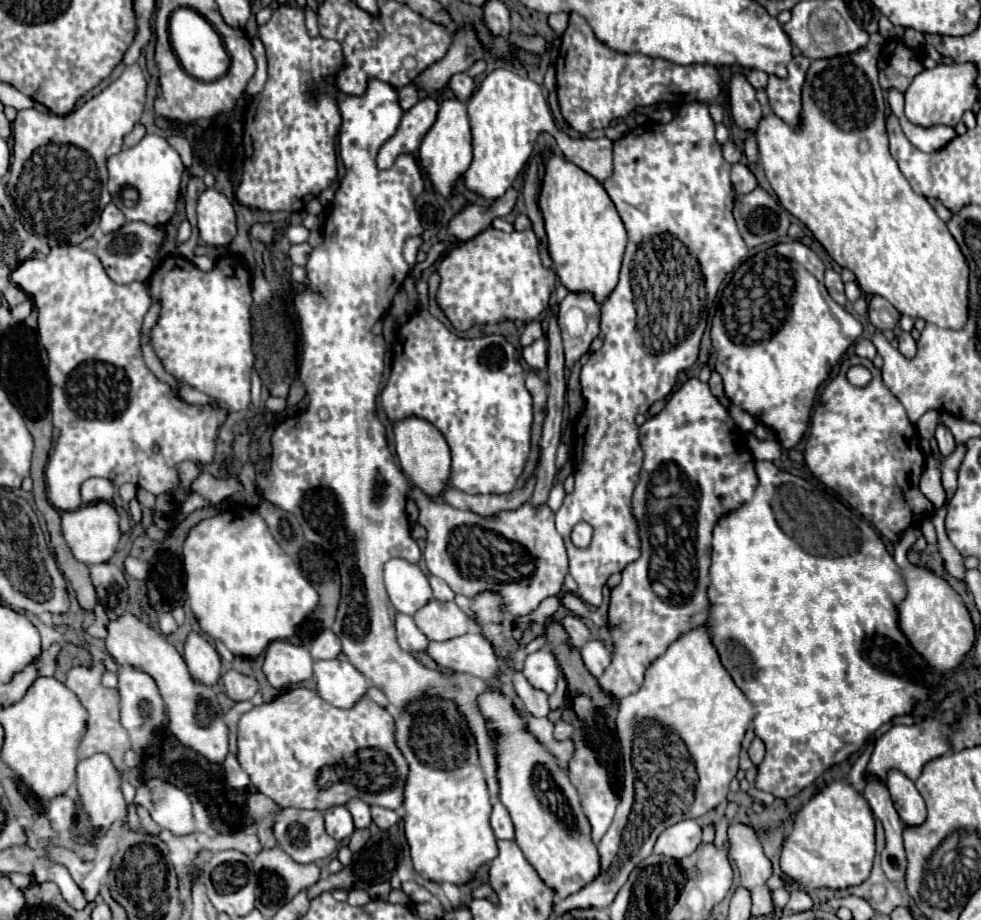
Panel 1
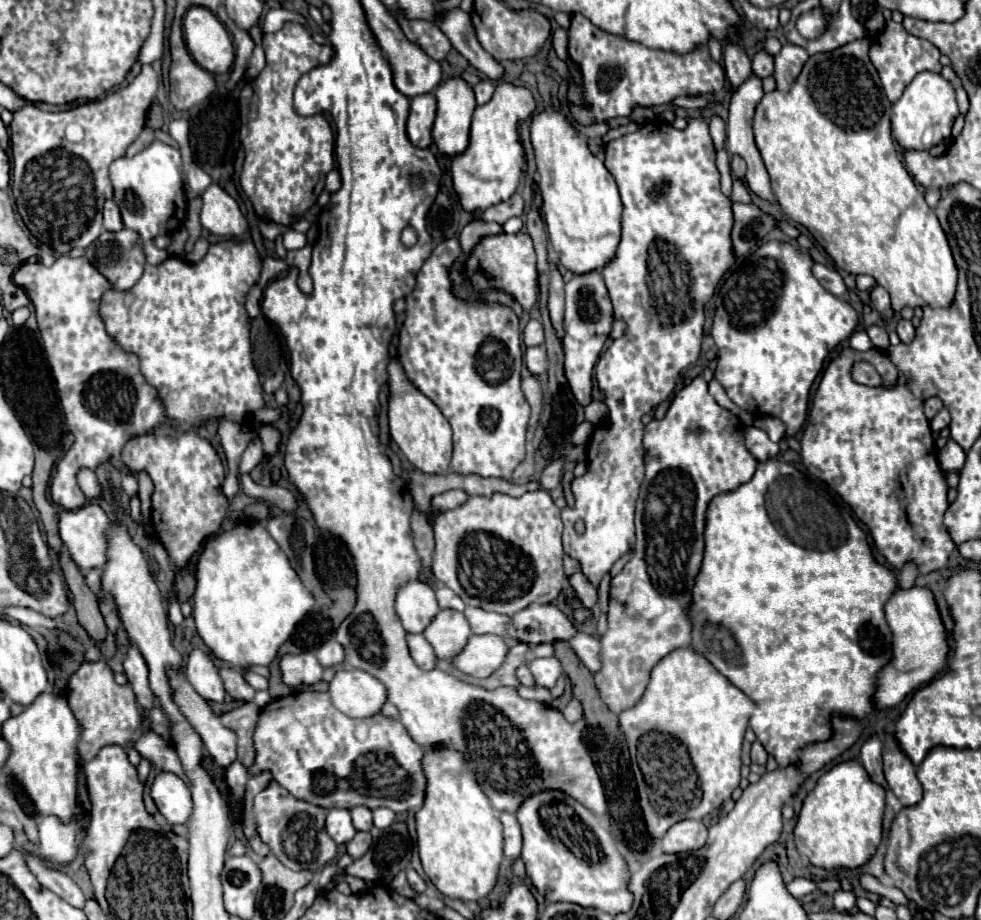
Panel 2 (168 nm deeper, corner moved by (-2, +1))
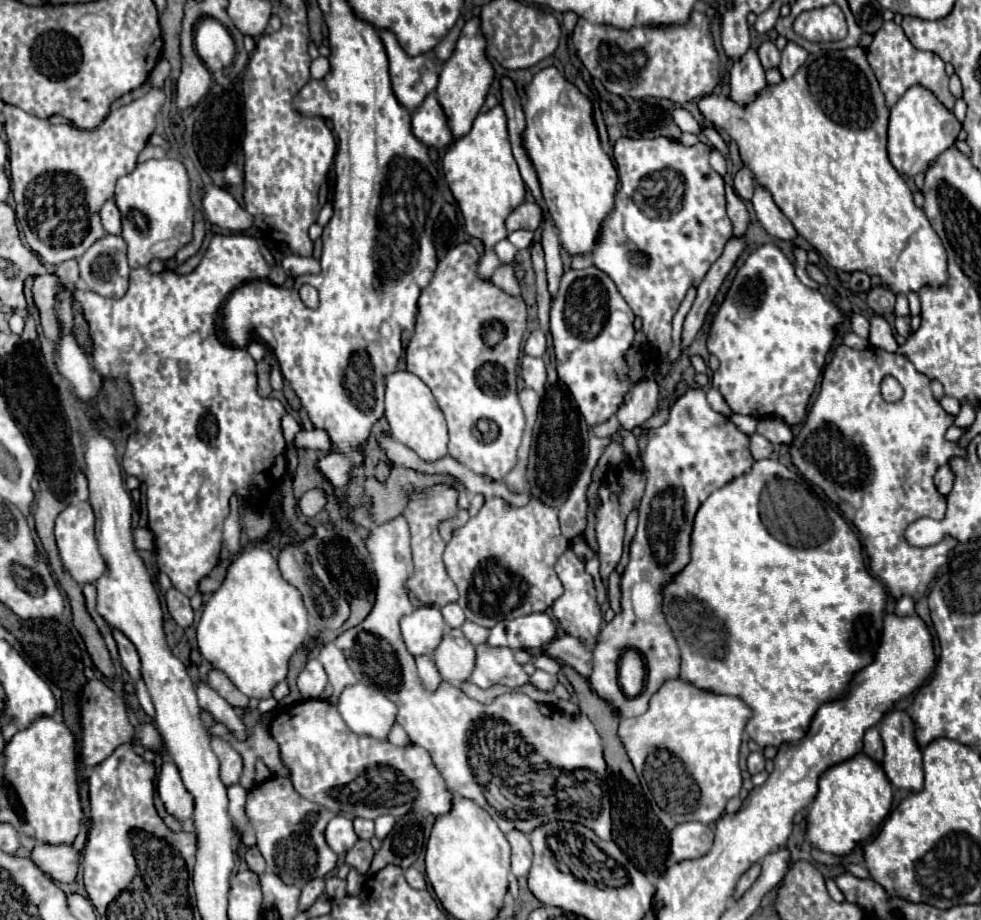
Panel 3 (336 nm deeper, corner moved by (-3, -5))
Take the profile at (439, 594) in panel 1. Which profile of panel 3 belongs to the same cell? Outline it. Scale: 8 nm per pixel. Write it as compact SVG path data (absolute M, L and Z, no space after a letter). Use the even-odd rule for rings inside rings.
M446 604L442 608L442 616L450 628L460 628L462 622L466 622L466 616L458 604Z

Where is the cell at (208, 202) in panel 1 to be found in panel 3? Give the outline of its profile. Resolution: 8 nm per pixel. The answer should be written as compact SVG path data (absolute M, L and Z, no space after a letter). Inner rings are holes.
M214 184L206 186L204 192L204 212L208 220L220 228L232 230L232 232L242 232L248 230L254 222L252 214L248 214L236 200L230 196L224 188L218 188Z

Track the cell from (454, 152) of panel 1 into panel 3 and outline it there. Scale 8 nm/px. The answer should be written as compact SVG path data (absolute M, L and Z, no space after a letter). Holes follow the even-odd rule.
M470 18L460 32L460 38L456 42L452 56L444 62L438 78L438 86L436 86L438 102L442 104L448 116L454 138L460 138L470 132L470 126L488 96L492 80L494 80L494 68L486 54L486 38L482 38L480 18Z

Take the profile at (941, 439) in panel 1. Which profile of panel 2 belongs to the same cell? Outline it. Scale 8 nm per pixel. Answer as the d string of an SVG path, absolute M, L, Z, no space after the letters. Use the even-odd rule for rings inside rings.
M947 440L945 448L939 454L939 464L943 470L961 470L965 464L965 452L955 440Z

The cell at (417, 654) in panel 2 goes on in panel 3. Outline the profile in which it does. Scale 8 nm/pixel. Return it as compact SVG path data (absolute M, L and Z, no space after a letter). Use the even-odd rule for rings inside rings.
M420 656L420 658L416 658L416 666L418 666L418 676L420 676L422 684L426 686L426 690L436 690L440 686L442 678L440 678L434 662L428 656Z

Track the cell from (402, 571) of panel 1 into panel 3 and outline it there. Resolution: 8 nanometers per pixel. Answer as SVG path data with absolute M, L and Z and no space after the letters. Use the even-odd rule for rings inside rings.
M420 606L400 620L402 640L412 656L432 656L444 628L444 618L434 606Z

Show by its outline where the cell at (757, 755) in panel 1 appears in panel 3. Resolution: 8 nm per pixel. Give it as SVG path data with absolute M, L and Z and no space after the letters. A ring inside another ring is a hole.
M752 752L748 756L748 772L754 776L754 774L758 774L762 770L764 770L764 756L760 752Z

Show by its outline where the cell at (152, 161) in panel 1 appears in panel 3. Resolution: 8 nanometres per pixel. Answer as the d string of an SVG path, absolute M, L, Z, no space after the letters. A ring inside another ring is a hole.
M172 158L146 160L134 172L116 182L116 206L122 214L122 238L128 246L128 264L146 266L150 260L170 260L192 240L194 206L190 202L190 180L186 168Z

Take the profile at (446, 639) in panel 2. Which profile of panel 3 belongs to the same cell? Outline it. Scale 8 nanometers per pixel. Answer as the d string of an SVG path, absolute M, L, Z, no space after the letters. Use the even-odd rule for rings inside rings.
M458 628L446 630L440 646L434 652L434 664L438 666L442 680L460 686L470 678L474 662L476 662L474 646L466 642L462 630Z

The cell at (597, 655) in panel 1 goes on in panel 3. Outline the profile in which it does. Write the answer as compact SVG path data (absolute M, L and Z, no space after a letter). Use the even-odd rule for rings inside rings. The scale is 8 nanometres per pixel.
M562 634L554 638L546 648L544 654L552 656L560 664L574 668L578 674L588 678L592 674L592 652L588 652L582 642L570 634Z

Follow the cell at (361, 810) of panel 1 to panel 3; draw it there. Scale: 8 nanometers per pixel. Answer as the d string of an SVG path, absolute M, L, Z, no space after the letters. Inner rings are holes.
M354 818L354 830L356 830L358 838L370 840L374 836L374 822L366 820L366 818Z

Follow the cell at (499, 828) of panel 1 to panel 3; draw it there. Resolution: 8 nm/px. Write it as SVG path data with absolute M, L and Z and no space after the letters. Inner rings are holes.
M512 830L506 834L506 840L512 846L512 872L514 872L514 876L526 876L532 866L530 838L518 830Z

